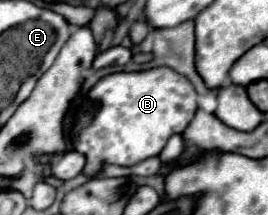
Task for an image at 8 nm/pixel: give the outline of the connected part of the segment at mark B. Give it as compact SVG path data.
M167 66L145 72L115 72L99 80L89 98L99 102L99 110L81 118L75 150L85 154L85 174L99 172L101 162L117 166L135 166L151 156L159 156L171 134L181 134L197 110L197 92L185 76Z

